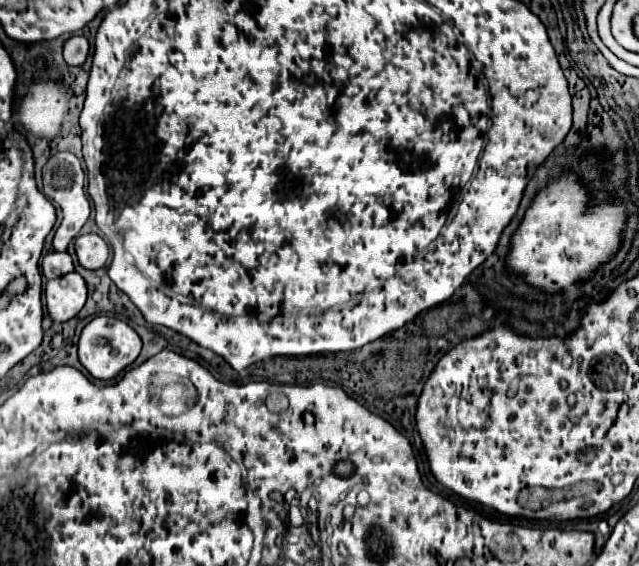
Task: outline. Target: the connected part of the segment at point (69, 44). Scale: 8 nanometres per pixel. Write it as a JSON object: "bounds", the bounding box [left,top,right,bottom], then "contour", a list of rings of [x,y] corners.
{"bounds":[63,35,89,67],"contour":[[[73,35],[71,39],[65,41],[65,47],[63,47],[63,57],[65,57],[65,63],[71,65],[71,67],[81,67],[87,59],[87,53],[89,53],[89,43],[85,37],[81,35]]]}

